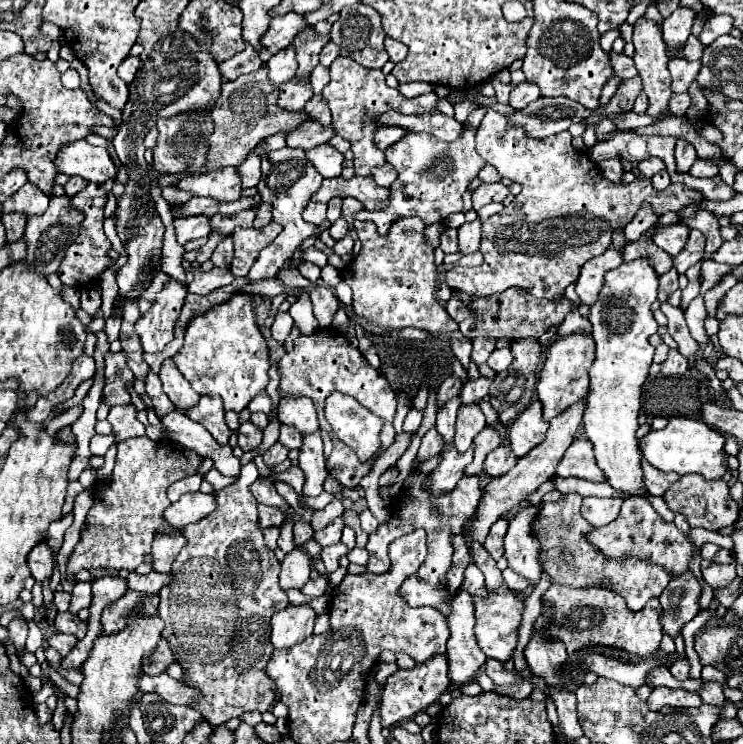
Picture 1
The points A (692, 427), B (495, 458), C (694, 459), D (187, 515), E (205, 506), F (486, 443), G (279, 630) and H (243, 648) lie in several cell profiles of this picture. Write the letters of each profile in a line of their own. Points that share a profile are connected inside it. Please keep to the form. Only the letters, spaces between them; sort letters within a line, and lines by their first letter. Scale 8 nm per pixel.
A C
B
D E
F
G
H

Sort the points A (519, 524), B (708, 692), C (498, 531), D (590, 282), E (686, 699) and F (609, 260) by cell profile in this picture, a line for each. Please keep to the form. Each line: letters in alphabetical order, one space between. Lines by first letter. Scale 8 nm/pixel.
A
B
C
D F
E

